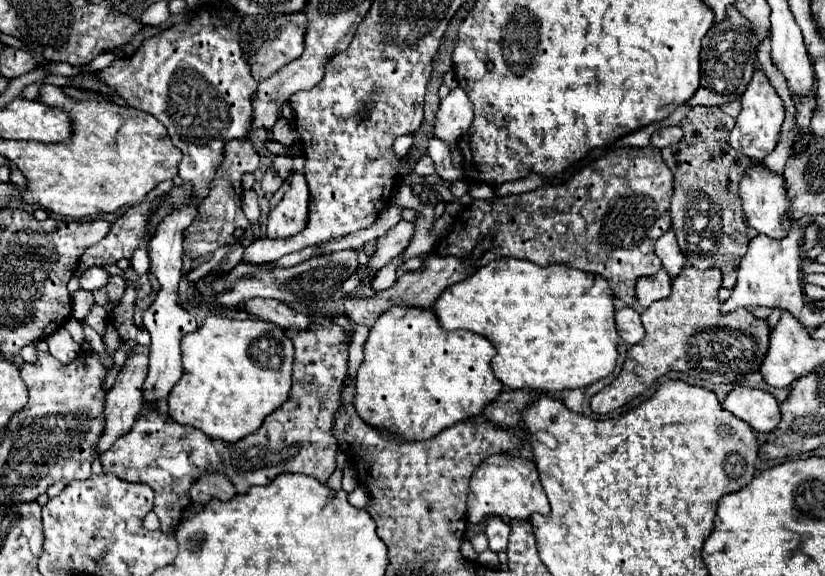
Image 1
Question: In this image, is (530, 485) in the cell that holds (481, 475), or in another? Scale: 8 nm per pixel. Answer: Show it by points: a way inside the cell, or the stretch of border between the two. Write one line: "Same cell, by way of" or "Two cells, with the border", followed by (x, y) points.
Same cell, by way of (483, 469), (496, 476), (503, 490)

